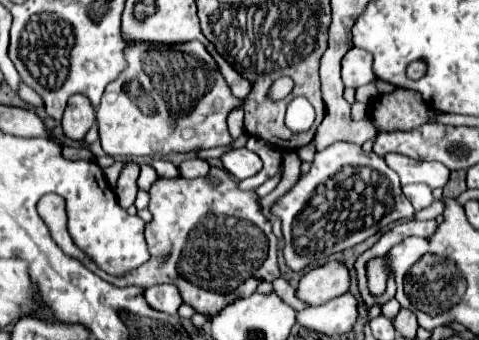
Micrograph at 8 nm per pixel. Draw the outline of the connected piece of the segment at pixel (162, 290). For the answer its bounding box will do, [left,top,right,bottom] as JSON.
[147,284,183,314]

